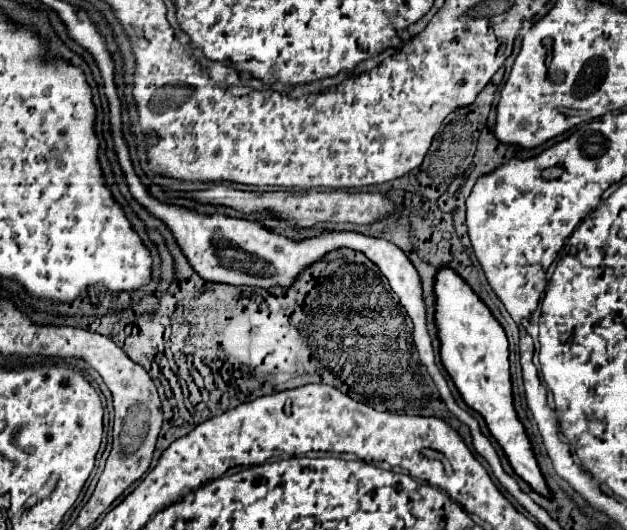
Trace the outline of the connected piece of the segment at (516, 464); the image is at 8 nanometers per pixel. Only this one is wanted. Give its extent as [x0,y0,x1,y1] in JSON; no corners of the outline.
[435,268,551,498]

